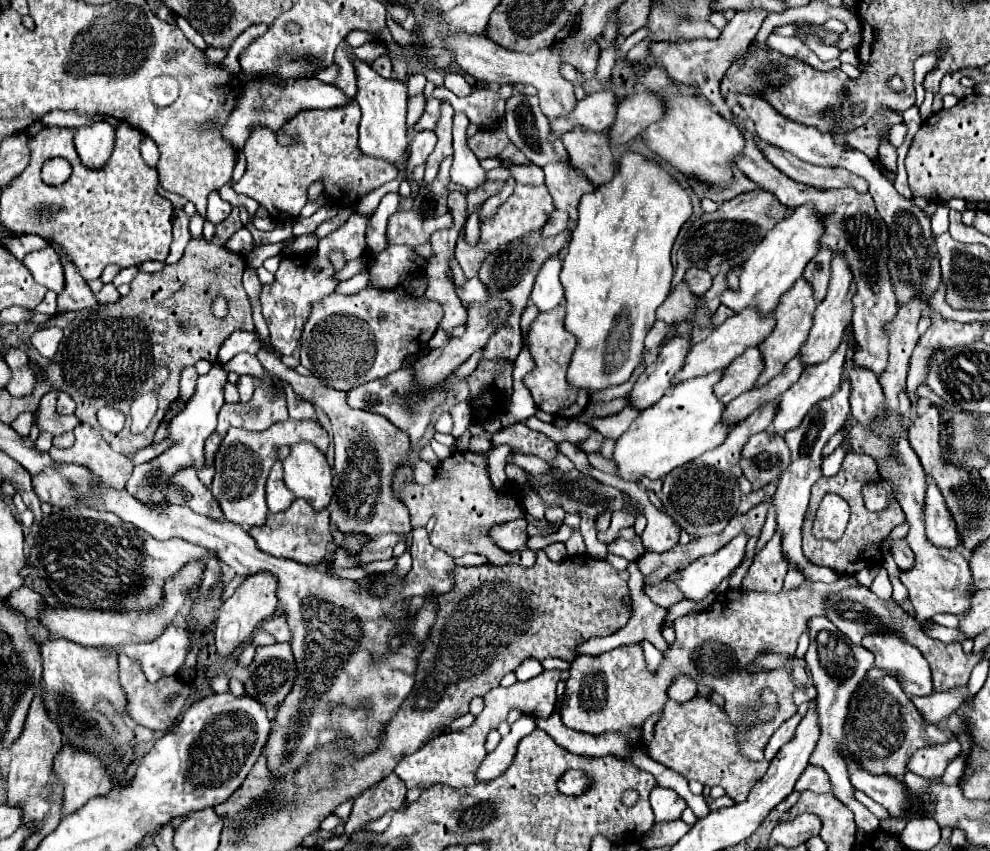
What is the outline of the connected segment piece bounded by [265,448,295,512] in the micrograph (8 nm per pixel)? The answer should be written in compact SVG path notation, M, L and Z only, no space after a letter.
M281 448L279 450L279 458L271 468L271 474L267 478L267 506L269 512L283 512L291 506L291 502L295 500L293 492L285 486L283 482L283 460L289 456L289 448Z

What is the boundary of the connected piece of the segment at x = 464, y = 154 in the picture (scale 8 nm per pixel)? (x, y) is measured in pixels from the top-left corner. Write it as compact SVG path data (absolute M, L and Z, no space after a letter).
M457 112L453 116L453 164L451 164L451 180L465 186L467 190L473 190L485 182L485 170L481 168L479 160L467 146L465 130L469 126L469 120L463 112Z

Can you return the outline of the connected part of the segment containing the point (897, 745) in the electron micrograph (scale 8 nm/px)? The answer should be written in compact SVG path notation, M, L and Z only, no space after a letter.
M891 676L881 678L873 684L861 684L857 692L851 698L849 714L845 722L845 734L847 734L847 748L855 754L857 760L861 760L863 768L871 774L903 774L907 770L907 760L911 758L911 752L915 748L923 748L923 744L935 744L935 742L947 742L955 736L961 742L969 742L967 734L955 734L943 726L927 724L909 696L901 690L899 682Z

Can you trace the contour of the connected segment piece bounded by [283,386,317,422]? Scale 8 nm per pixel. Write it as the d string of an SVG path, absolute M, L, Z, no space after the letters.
M283 386L285 388L285 394L287 394L287 406L289 406L289 416L293 420L315 420L317 422L317 416L315 416L315 408L305 402L305 400L295 400L295 394L291 392L289 386Z

